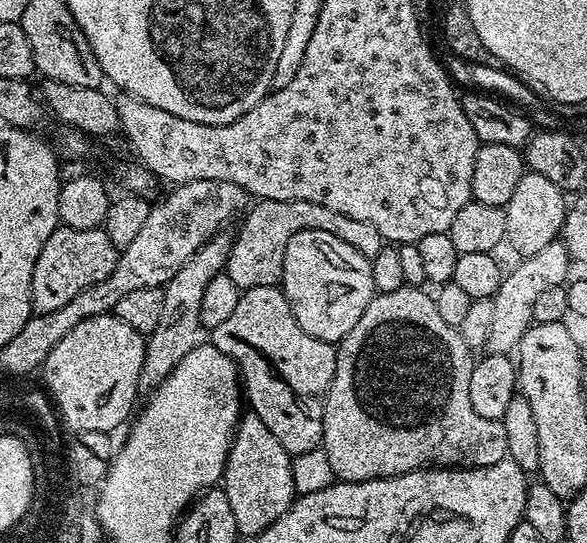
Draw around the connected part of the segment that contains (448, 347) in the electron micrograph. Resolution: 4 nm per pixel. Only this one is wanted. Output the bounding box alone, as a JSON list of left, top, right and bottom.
[321,285,507,483]

